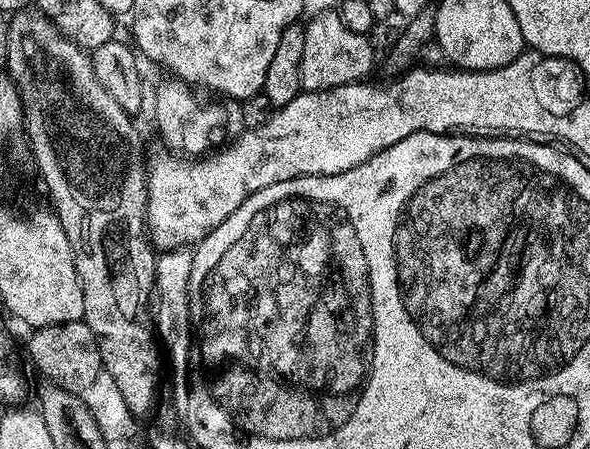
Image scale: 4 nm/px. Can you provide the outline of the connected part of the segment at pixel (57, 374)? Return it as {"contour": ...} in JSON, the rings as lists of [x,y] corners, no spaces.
{"contour":[[[85,320],[48,325],[42,329],[33,329],[30,334],[29,357],[48,384],[83,395],[87,387],[95,383],[95,375],[103,372],[97,336],[91,331],[91,327],[87,327]]]}

